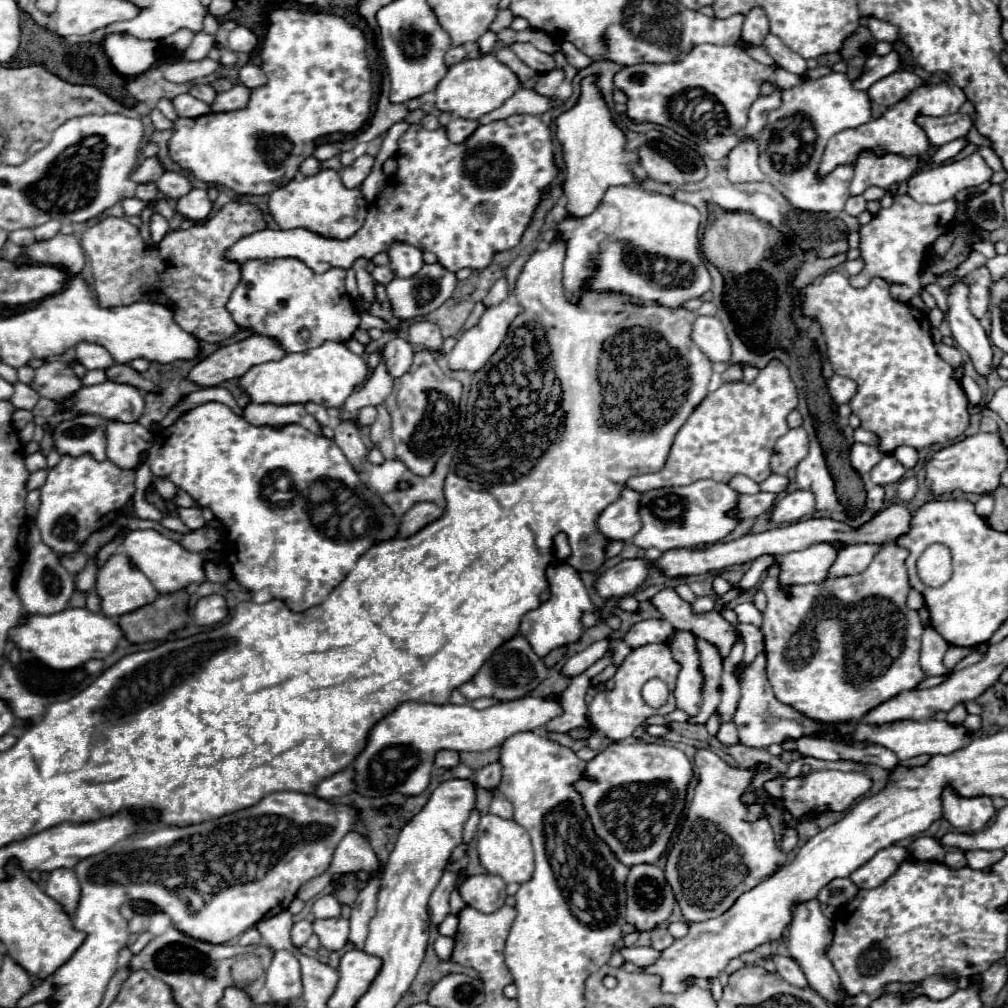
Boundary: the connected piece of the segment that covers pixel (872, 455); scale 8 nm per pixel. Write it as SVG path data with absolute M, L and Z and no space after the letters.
M855 443L851 447L851 465L859 471L859 475L867 475L879 461L881 461L881 451L869 445Z

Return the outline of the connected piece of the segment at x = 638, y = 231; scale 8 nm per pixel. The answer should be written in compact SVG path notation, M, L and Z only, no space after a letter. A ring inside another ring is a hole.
M609 187L599 207L583 219L563 219L557 231L563 233L567 241L567 257L563 265L563 285L567 291L577 293L587 277L591 279L591 289L597 291L619 291L641 301L657 301L663 307L681 307L687 299L707 293L713 279L703 263L699 251L697 229L701 223L701 213L687 203L679 203L673 197L647 193L639 187Z

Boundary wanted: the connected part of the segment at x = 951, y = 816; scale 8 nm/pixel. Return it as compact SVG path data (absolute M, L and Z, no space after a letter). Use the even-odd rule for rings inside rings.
M945 787L941 793L943 803L943 817L957 829L957 831L979 831L987 825L987 821L993 817L995 807L991 803L991 797L973 797L973 799L961 799L953 787Z

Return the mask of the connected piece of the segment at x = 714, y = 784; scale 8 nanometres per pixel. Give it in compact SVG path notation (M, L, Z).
M709 749L697 751L695 767L699 773L695 799L687 809L687 819L665 867L665 877L675 891L685 921L689 923L719 917L741 893L765 881L787 861L775 843L767 817L753 823L747 823L741 817L745 805L739 801L739 795L749 787L757 771L731 769Z

